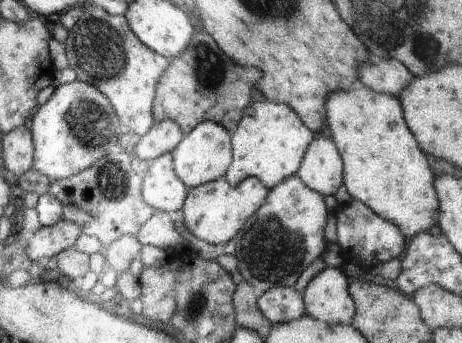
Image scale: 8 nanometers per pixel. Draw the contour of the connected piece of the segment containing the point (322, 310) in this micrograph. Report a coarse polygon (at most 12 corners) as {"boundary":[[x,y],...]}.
{"boundary":[[327,266],[304,289],[307,314],[352,325],[355,302],[341,268]]}

